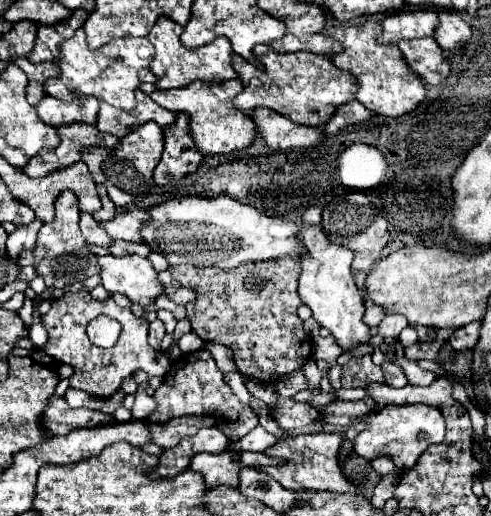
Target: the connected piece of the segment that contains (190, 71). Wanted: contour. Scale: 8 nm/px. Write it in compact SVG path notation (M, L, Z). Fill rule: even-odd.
M160 17L160 21L156 23L156 27L150 31L148 41L156 47L156 55L150 63L152 73L158 77L160 89L180 89L180 87L188 87L194 81L202 81L202 83L224 83L230 79L238 79L238 73L232 67L232 45L226 37L218 37L216 41L212 41L212 45L204 45L198 51L190 51L184 49L184 45L180 43L180 35L182 35L182 27L176 25L174 21L168 21L166 17Z

